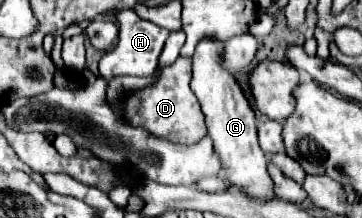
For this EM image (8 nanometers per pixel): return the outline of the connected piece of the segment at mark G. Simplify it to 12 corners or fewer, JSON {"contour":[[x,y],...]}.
{"contour":[[202,39],[190,89],[224,173],[250,197],[274,197],[256,115]]}

